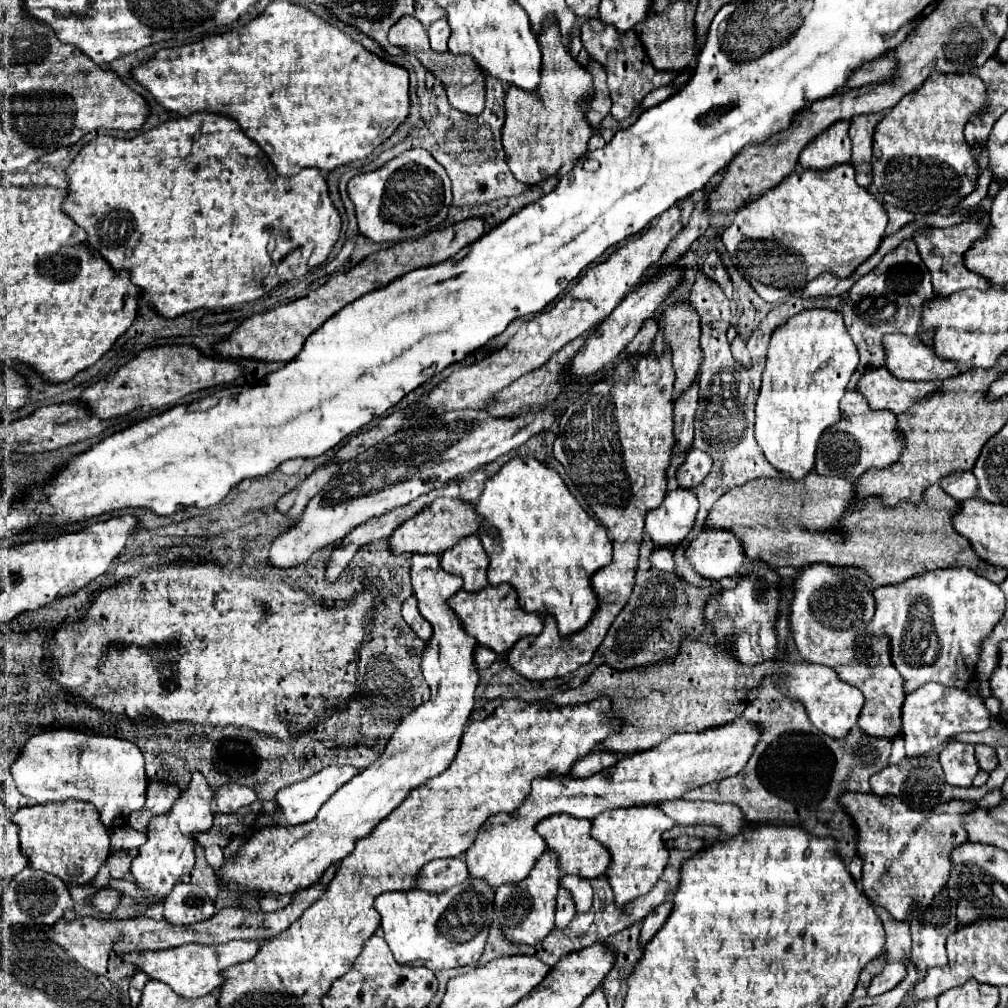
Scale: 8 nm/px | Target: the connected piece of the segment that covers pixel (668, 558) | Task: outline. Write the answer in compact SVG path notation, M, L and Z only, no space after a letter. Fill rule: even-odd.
M656 549L656 551L652 553L652 565L656 565L658 569L662 569L662 571L666 571L666 573L674 573L674 571L676 571L672 551L660 551L660 549Z

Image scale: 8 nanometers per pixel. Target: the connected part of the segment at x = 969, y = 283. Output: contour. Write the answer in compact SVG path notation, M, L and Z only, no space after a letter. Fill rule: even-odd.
M986 197L982 201L984 205L984 215L980 217L980 221L964 221L960 225L954 225L950 229L936 229L932 231L932 235L924 237L924 235L916 235L914 237L914 243L920 251L920 257L924 259L928 271L932 273L932 285L934 285L934 293L938 297L948 297L950 293L954 291L960 291L960 289L968 289L968 287L976 287L976 289L988 289L990 283L980 279L980 275L972 275L966 267L964 267L964 259L962 259L962 253L970 247L972 241L976 241L980 235L984 235L986 231L986 225L988 225L988 211L990 211L990 205L992 205L992 199Z

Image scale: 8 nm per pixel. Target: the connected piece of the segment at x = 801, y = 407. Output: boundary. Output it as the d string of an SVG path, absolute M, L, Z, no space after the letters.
M806 309L786 323L778 325L768 343L766 367L762 373L762 389L756 403L756 441L764 457L790 479L802 479L814 469L814 453L826 427L840 419L838 403L844 397L850 377L858 367L858 351L846 331L842 313L830 309Z

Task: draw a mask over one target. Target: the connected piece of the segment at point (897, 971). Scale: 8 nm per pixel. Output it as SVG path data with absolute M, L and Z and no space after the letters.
M886 963L884 971L880 975L876 975L868 987L868 995L882 995L890 989L894 989L900 979L904 979L904 963Z

